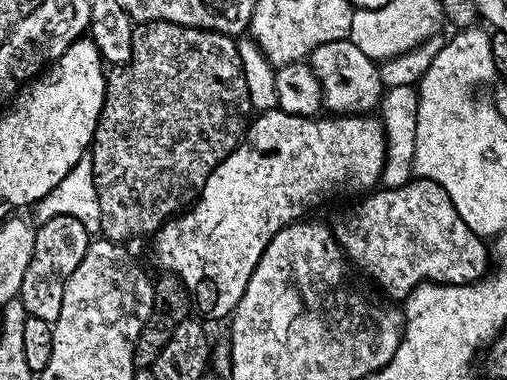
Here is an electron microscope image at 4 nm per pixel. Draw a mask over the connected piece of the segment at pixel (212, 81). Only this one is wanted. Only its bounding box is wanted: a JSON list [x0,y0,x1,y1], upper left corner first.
[91,21,249,229]

